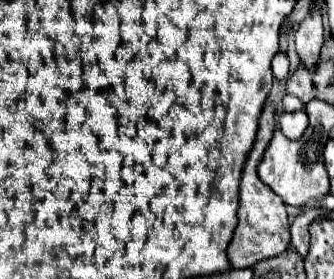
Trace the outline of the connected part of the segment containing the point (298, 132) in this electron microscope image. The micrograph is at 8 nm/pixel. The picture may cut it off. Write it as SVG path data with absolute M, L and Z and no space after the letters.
M293 111L293 113L281 113L279 127L287 139L299 139L307 127L307 115L305 111Z

